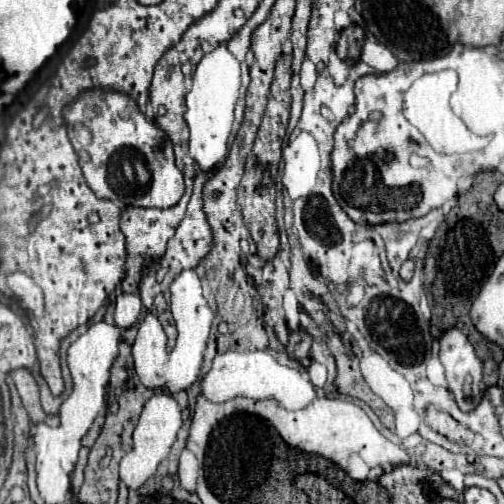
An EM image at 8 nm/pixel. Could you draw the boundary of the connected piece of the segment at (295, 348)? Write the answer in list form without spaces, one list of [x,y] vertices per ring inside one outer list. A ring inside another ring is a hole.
[[[297,330],[297,332],[289,334],[287,352],[291,358],[301,360],[301,358],[309,356],[309,348],[311,348],[311,336],[305,330]]]

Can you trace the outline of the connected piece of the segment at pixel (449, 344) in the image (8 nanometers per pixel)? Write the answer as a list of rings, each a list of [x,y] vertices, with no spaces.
[[[449,328],[445,330],[441,336],[439,336],[439,360],[445,368],[445,376],[447,376],[447,382],[449,382],[449,388],[451,392],[455,394],[455,402],[457,406],[463,410],[463,412],[469,412],[473,410],[483,392],[481,392],[481,378],[483,378],[483,362],[479,360],[479,356],[475,354],[475,348],[471,346],[471,342],[467,340],[467,336],[459,330],[459,328]]]

